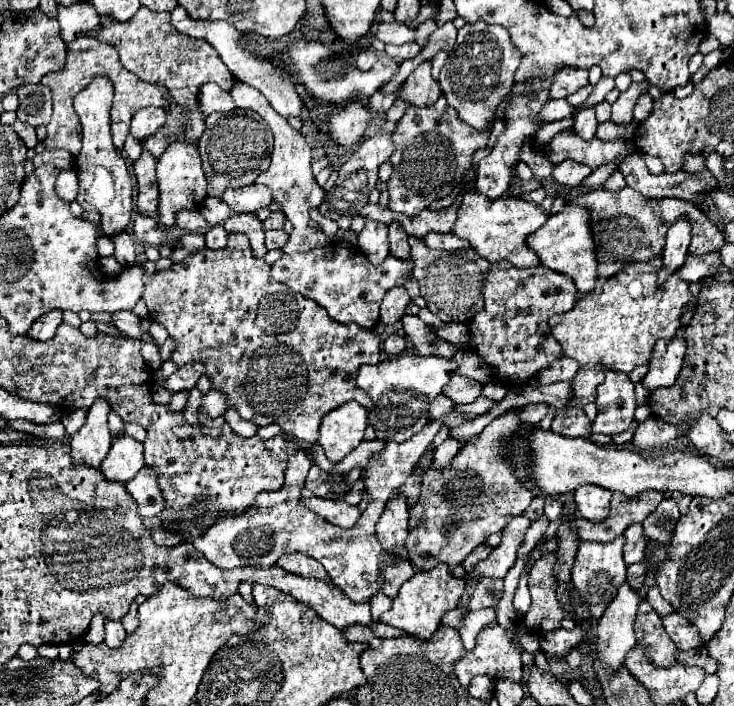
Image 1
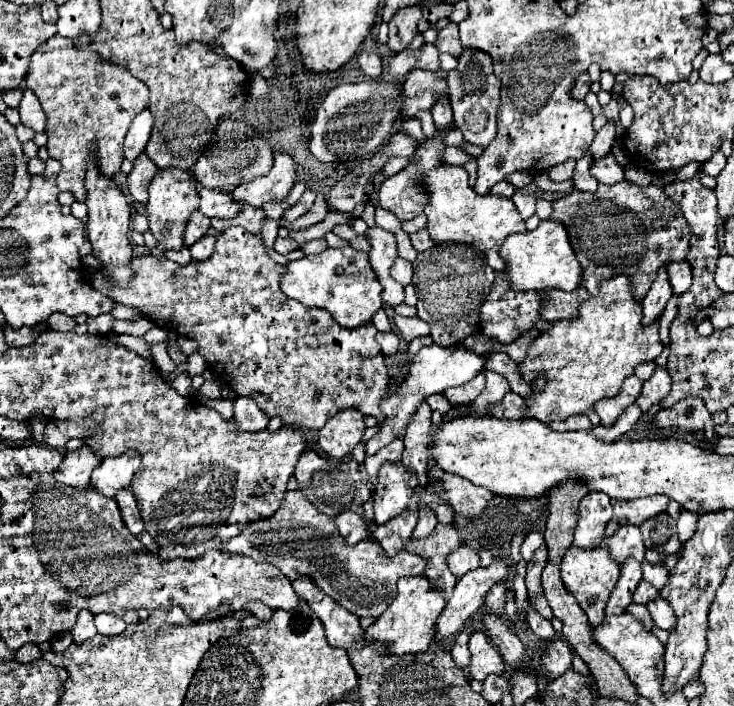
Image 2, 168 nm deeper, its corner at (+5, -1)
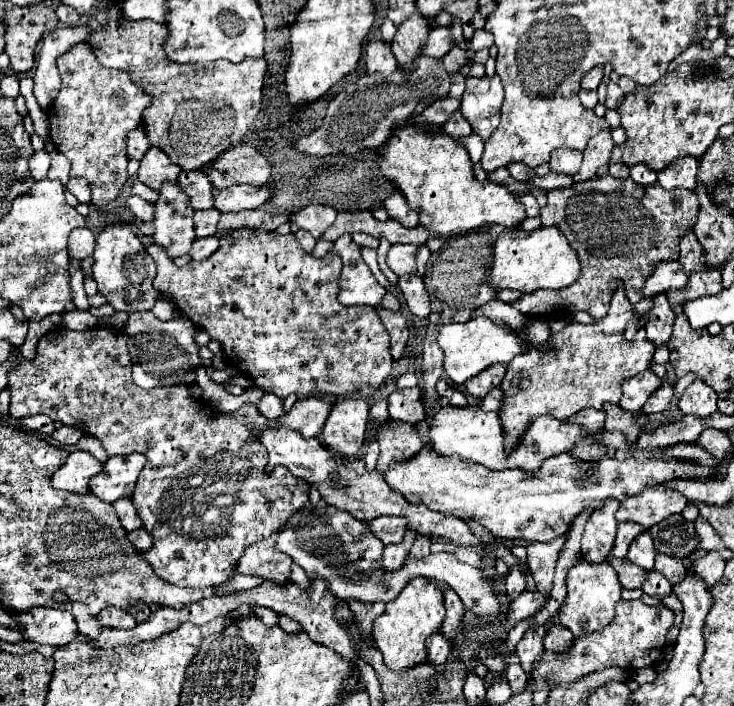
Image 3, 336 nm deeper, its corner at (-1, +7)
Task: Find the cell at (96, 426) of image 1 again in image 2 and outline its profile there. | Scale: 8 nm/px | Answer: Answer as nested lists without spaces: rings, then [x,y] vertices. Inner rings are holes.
[[[83,446],[77,452],[67,452],[59,470],[53,474],[57,482],[71,486],[71,488],[87,488],[89,486],[89,476],[93,468],[101,464],[101,458],[97,458],[91,448]]]

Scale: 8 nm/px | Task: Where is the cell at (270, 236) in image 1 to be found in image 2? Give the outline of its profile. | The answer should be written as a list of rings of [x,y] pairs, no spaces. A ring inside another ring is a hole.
[[[277,238],[277,242],[275,242],[275,252],[279,252],[279,254],[289,254],[289,252],[293,252],[293,250],[297,250],[299,248],[299,244],[295,242],[295,240],[291,240],[291,238]]]

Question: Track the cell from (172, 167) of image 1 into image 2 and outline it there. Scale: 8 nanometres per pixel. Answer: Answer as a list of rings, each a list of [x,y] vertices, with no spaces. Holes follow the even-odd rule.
[[[167,168],[167,170],[161,170],[149,186],[147,216],[149,216],[149,228],[157,240],[157,246],[151,250],[151,255],[157,256],[157,258],[169,250],[181,250],[183,248],[185,224],[189,222],[189,216],[199,208],[199,196],[195,192],[195,184],[191,178],[193,178],[191,172]]]

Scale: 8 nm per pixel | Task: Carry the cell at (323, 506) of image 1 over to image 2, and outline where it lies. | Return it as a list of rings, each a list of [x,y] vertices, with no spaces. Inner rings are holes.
[[[343,512],[343,514],[335,516],[335,524],[337,524],[343,540],[351,546],[361,540],[375,540],[369,530],[369,524],[355,512]]]

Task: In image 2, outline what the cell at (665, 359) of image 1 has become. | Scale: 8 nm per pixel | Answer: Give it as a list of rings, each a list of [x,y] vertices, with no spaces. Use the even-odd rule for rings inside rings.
[[[655,368],[655,374],[643,384],[643,392],[637,398],[637,406],[643,414],[649,412],[651,406],[659,404],[671,390],[671,378],[665,368]]]

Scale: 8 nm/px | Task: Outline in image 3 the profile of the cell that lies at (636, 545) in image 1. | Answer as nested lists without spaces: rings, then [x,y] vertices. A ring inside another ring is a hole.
[[[621,522],[617,526],[617,538],[615,538],[615,546],[613,546],[613,556],[615,558],[625,558],[629,544],[643,532],[645,528],[641,524],[635,522]]]

